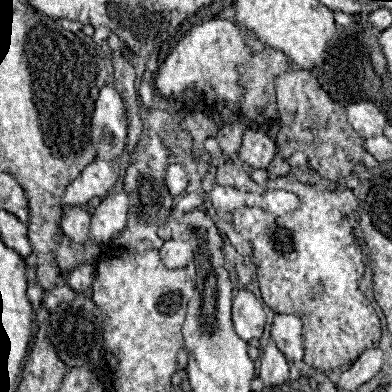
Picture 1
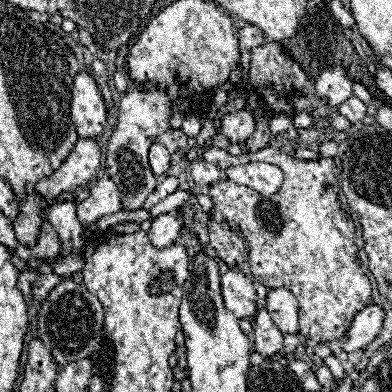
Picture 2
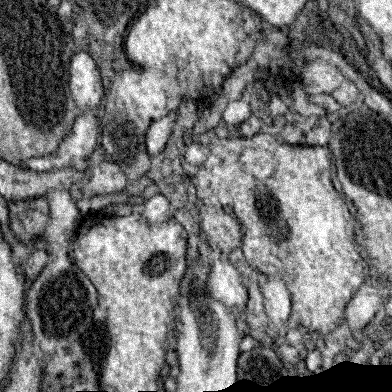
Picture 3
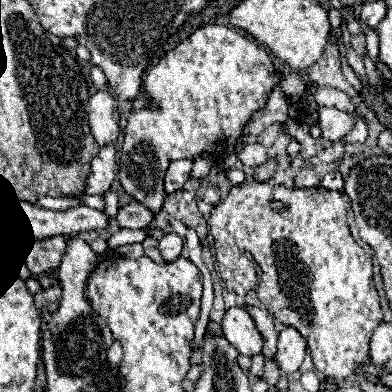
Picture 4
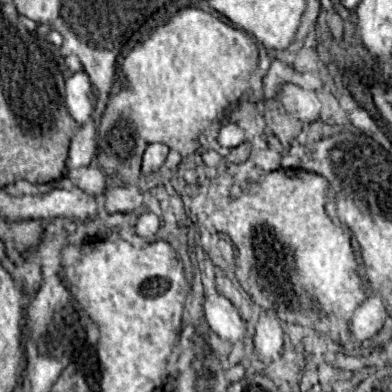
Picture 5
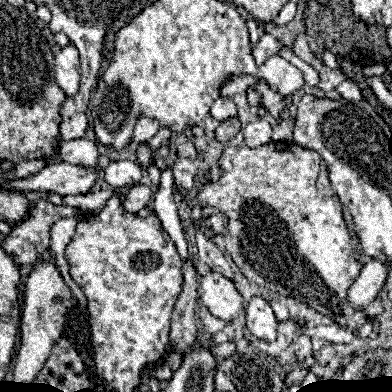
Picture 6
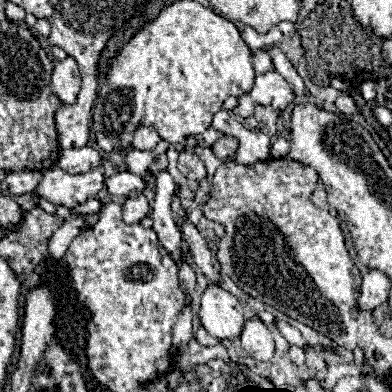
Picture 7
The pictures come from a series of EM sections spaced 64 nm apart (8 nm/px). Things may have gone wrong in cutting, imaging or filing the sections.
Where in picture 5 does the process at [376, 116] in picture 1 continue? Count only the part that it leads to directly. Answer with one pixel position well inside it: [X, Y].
[304, 105]

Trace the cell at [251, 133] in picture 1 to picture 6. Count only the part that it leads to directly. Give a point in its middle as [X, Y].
[223, 109]

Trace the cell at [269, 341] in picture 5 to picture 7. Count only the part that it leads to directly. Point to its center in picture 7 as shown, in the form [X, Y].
[257, 342]

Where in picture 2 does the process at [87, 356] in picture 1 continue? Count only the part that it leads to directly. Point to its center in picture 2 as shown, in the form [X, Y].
[71, 320]

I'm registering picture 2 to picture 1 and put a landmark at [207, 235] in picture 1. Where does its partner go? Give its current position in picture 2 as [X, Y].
[192, 214]

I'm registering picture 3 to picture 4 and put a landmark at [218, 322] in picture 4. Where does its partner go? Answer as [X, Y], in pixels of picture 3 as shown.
[203, 280]

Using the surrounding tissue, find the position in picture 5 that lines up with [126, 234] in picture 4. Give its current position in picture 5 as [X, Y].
[104, 217]

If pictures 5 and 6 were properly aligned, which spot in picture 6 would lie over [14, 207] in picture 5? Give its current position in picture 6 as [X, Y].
[5, 183]

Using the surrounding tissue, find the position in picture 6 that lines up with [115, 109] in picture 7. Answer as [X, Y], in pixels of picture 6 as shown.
[116, 98]

